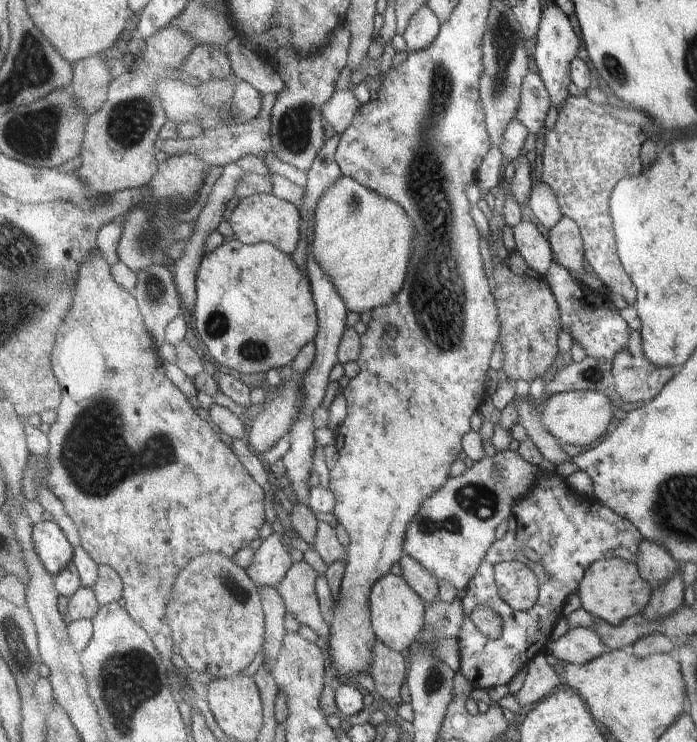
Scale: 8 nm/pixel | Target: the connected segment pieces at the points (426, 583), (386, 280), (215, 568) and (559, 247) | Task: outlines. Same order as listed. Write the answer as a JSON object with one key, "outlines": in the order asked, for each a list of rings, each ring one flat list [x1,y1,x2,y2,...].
{"outlines":[[[405,552,401,557,400,566,402,567,401,576,410,583,411,588,422,598,425,605,438,598,438,580,416,558]],[[343,175,329,186,321,197,316,210,312,251,320,267,332,278,335,288,343,297,346,307,359,315,365,310,390,305,403,290,414,254,414,234,416,230,410,216,399,203,385,198]],[[208,552,179,574,166,615,174,642,193,671,231,678,255,665,253,660,265,650,266,614,260,588,224,554]],[[563,217,559,224,549,230,549,242,553,247,557,262,567,270,575,271,580,280,589,286,593,293,608,294,609,290,591,274,585,272,585,247,579,225,569,217]]]}

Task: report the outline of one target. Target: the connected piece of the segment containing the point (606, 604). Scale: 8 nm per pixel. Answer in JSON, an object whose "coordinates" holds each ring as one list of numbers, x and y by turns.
{"coordinates":[[613,558,594,562,586,570,577,594,580,598,581,608,595,617,619,626,621,621,637,616,645,608,651,591,652,588,649,588,647,582,638,574,637,566,625,562,623,559]]}

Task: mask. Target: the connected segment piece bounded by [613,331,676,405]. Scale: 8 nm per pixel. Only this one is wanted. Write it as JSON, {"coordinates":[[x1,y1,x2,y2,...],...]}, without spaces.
{"coordinates":[[630,331,625,349,614,358,615,390,623,404,650,401,674,375,675,369,653,366,642,353,640,332]]}

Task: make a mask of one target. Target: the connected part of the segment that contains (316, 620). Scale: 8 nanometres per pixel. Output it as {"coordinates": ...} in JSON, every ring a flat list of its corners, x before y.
{"coordinates":[[302,560,291,567,290,572,287,573,286,578,282,580,277,590,285,601,286,610,295,616,299,624,309,626,318,636,329,640,331,634,330,622,325,620,322,615,320,600,318,599,318,592,316,589,318,578,319,574,317,574,317,570,315,570,311,564,307,564,306,561]]}

